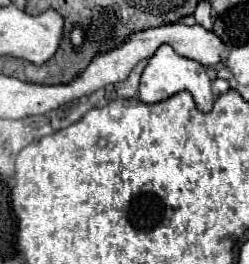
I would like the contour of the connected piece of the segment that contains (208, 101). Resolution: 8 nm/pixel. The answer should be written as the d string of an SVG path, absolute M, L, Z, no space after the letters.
M163 44L157 48L157 52L149 58L143 74L141 74L141 84L139 84L139 100L145 102L145 104L155 104L155 102L161 102L161 100L167 100L169 96L181 92L181 90L187 90L193 94L195 98L195 104L199 110L203 112L209 112L213 108L213 102L215 102L215 96L211 92L211 80L209 76L205 74L205 68L195 62L195 60L189 60L185 56L179 56L169 44Z

